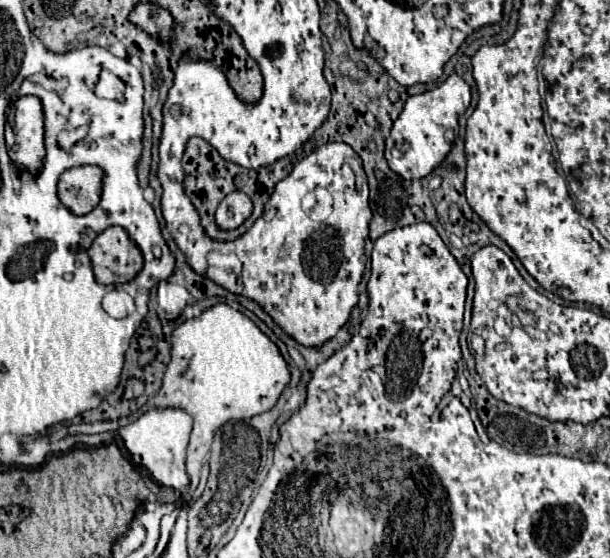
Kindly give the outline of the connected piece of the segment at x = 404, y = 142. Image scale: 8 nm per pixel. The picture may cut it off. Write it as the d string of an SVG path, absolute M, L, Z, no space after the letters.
M451 74L441 86L437 86L429 92L411 96L405 102L401 116L395 120L395 124L391 128L391 136L387 138L385 158L389 162L389 168L393 172L397 172L399 176L403 176L405 180L425 178L449 154L451 144L445 142L445 132L457 130L457 120L467 110L469 102L471 102L469 86L457 74Z

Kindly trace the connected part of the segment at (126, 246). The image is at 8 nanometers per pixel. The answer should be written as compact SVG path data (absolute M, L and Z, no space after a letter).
M119 226L107 228L93 240L89 248L89 258L95 280L99 284L129 282L143 268L143 256L139 248Z

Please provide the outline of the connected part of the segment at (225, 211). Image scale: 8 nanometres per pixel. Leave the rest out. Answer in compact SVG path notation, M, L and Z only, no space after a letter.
M235 190L229 196L225 196L215 212L215 224L221 230L235 230L239 228L253 212L253 204L249 196Z

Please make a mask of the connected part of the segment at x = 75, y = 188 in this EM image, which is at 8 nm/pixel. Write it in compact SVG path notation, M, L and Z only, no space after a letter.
M97 166L69 168L59 178L59 200L67 210L83 216L101 200L103 172Z

